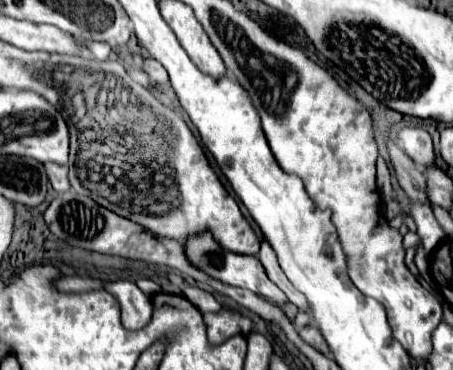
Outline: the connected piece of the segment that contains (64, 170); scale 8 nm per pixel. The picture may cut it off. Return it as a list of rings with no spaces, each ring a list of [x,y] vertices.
[[[46,163],[46,173],[48,173],[48,179],[54,187],[54,191],[58,193],[64,193],[70,189],[70,181],[68,181],[68,167],[60,167],[56,163]]]

